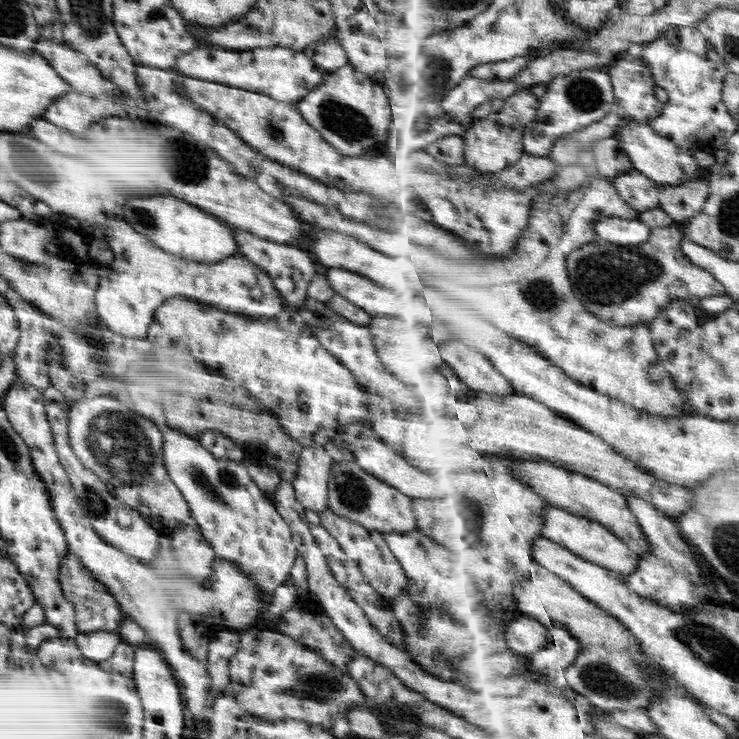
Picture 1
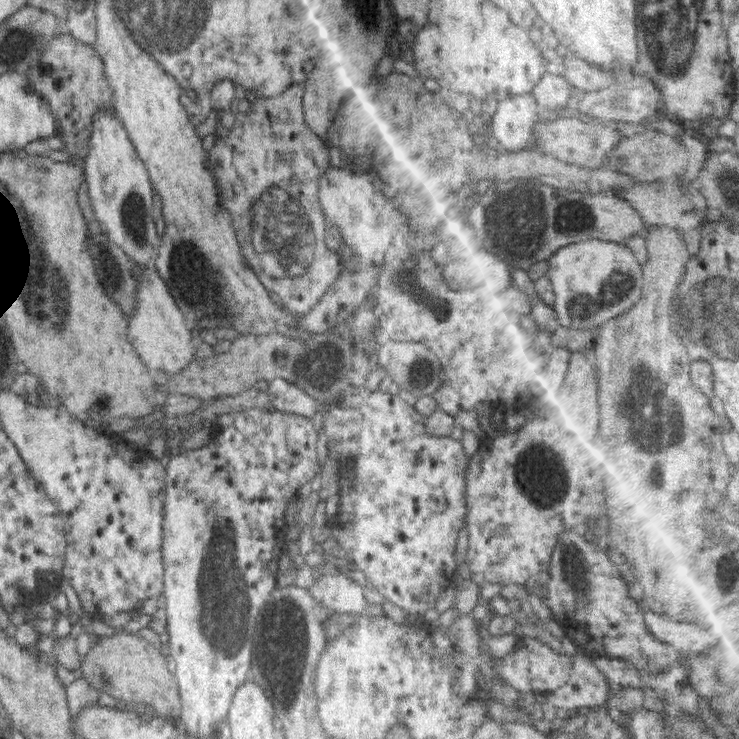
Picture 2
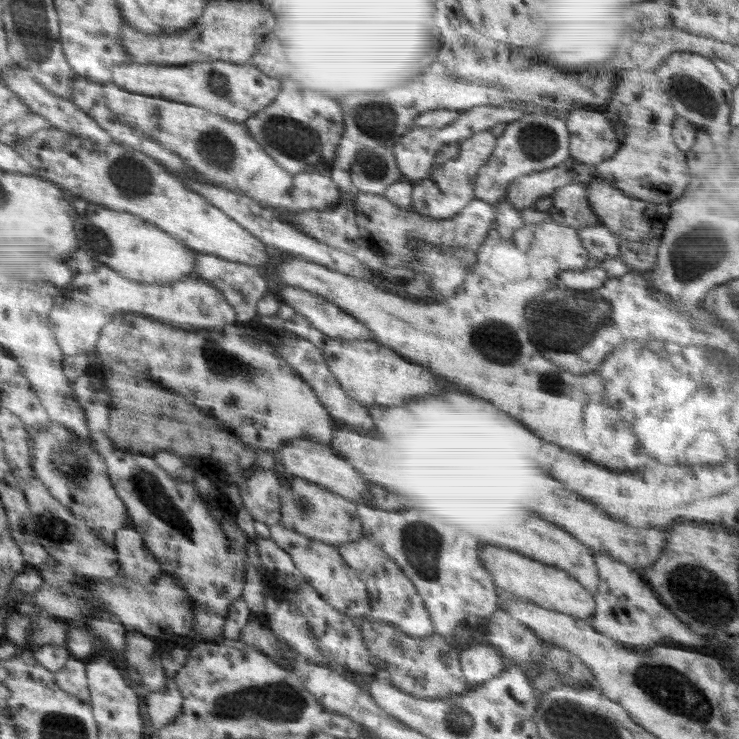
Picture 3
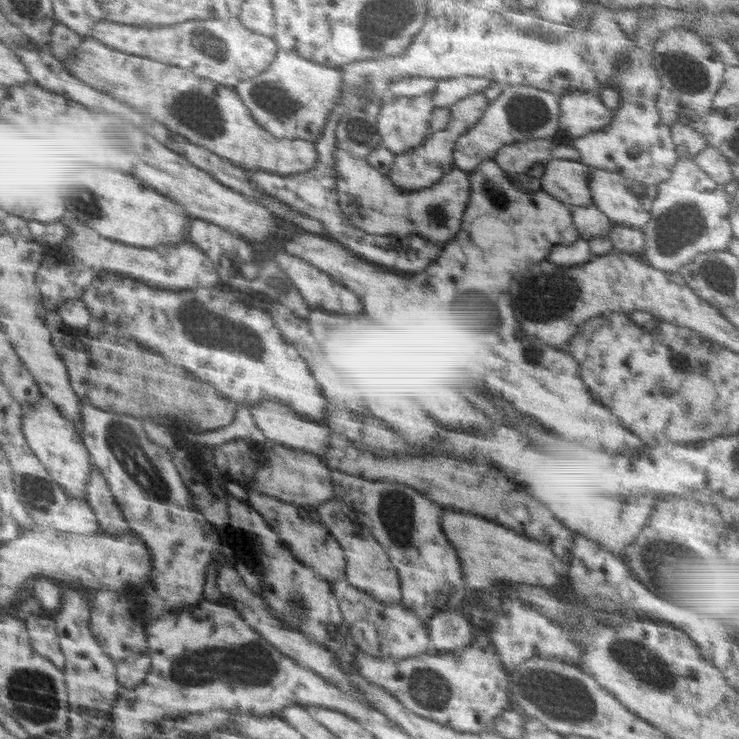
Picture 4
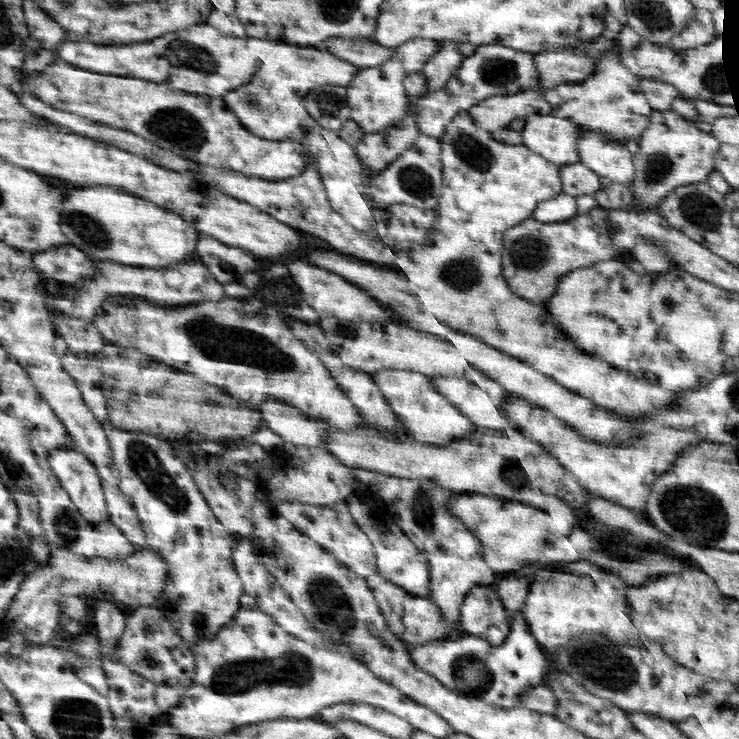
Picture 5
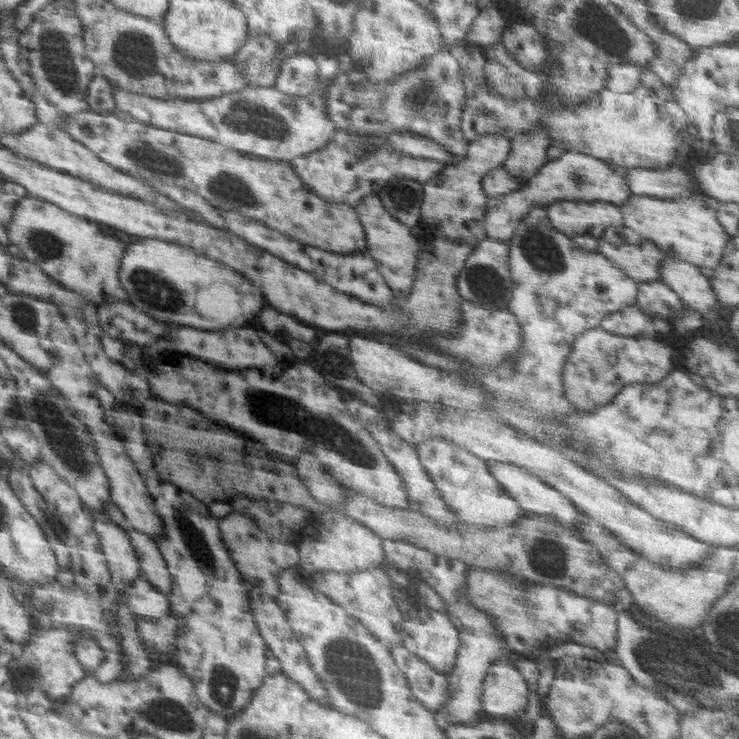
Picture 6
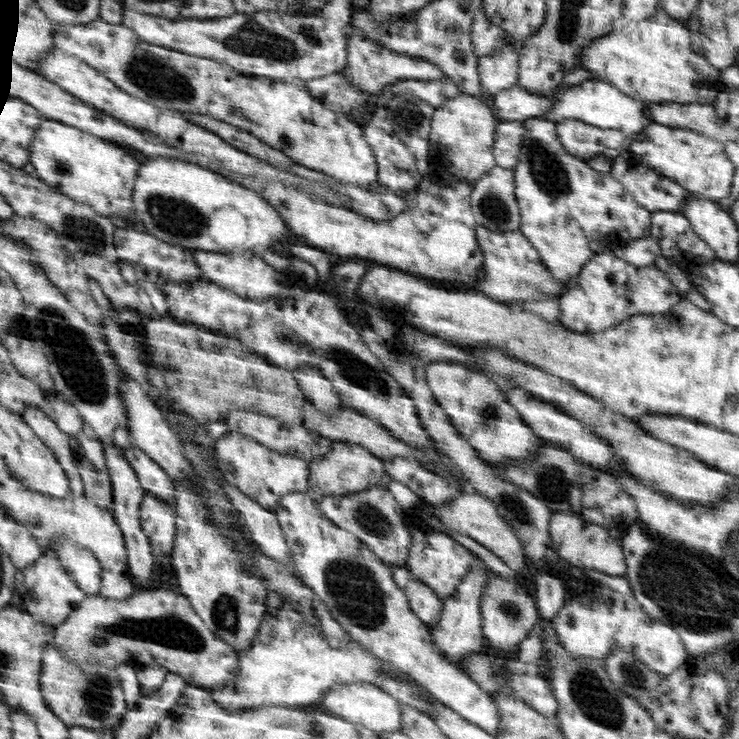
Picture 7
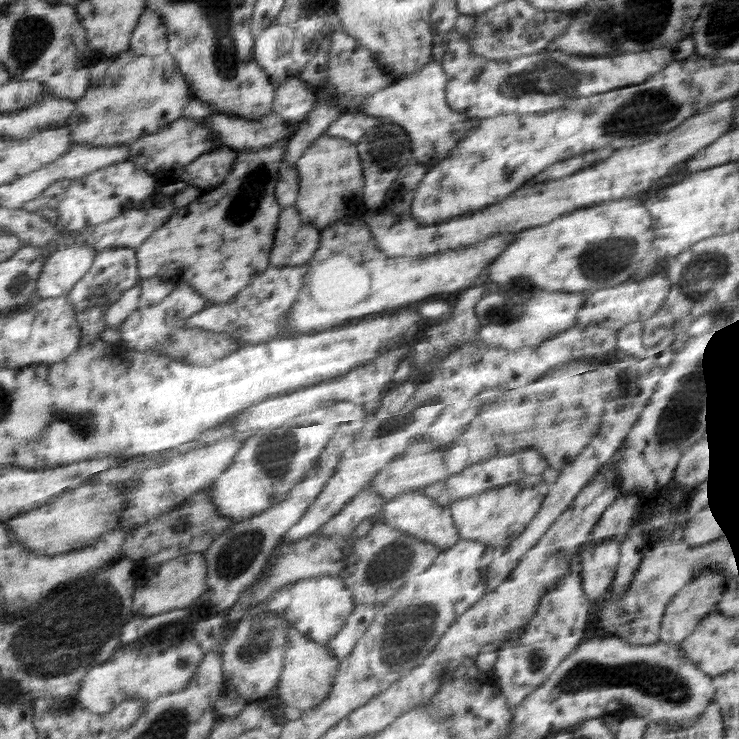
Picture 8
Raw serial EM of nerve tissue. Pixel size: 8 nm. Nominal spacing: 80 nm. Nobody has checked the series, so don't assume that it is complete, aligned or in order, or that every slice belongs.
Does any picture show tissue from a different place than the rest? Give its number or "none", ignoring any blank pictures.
2

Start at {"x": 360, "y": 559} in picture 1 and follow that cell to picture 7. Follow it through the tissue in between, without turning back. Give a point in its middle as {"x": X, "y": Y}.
{"x": 373, "y": 515}

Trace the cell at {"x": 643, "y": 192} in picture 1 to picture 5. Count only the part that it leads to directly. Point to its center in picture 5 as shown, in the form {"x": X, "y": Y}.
{"x": 577, "y": 180}

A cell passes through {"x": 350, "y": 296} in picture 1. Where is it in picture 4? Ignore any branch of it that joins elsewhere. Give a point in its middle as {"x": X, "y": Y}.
{"x": 325, "y": 292}

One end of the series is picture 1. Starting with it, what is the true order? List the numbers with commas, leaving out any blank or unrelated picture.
1, 3, 4, 5, 6, 7, 8

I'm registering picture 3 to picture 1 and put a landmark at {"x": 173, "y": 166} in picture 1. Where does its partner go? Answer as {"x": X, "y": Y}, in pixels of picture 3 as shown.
{"x": 119, "y": 182}

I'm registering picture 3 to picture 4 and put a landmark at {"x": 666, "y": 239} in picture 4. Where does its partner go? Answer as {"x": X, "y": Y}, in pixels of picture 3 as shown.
{"x": 684, "y": 264}

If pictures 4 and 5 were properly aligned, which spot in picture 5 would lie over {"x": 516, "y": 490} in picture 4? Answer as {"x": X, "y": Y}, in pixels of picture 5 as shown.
{"x": 522, "y": 447}

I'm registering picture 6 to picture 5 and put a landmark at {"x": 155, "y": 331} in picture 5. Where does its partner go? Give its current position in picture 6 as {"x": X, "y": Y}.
{"x": 200, "y": 390}

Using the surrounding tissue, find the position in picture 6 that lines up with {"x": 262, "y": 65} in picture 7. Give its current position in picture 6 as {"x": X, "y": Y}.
{"x": 252, "y": 142}

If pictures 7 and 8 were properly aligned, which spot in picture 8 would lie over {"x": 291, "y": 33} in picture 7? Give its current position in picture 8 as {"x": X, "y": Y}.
{"x": 501, "y": 70}

